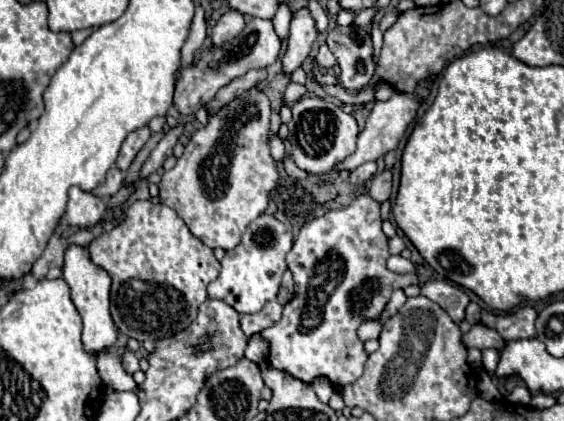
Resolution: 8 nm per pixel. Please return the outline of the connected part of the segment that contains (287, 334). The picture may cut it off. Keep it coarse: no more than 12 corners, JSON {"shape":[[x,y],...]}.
{"shape":[[358,195],[286,255],[296,295],[268,363],[340,389],[358,327],[414,273],[386,269],[380,205]]}

